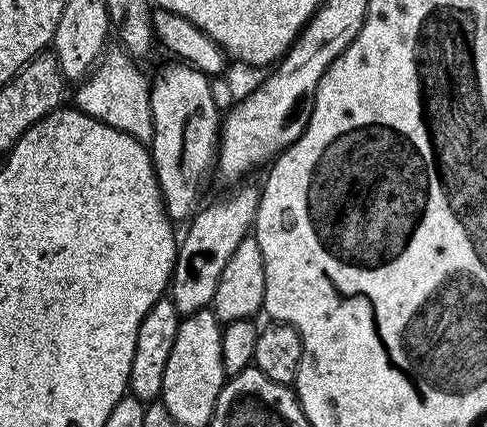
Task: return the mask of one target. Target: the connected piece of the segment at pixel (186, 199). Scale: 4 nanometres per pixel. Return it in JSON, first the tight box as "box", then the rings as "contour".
{"box":[149,61,221,221],"contour":[[[171,61],[168,67],[160,69],[159,76],[151,83],[151,108],[153,137],[149,150],[163,204],[172,221],[187,221],[200,210],[204,202],[203,190],[215,171],[221,113],[217,105],[213,105],[211,79],[188,63]]]}

